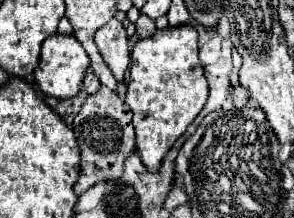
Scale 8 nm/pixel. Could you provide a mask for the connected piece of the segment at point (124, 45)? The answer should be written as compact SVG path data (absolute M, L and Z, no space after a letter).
M116 18L108 20L108 24L104 24L104 26L100 26L96 30L94 42L98 46L100 56L104 58L104 62L108 64L108 68L116 76L116 80L122 82L124 72L126 72L126 68L130 64L128 36L126 36L126 30L124 30L122 22L116 20Z

